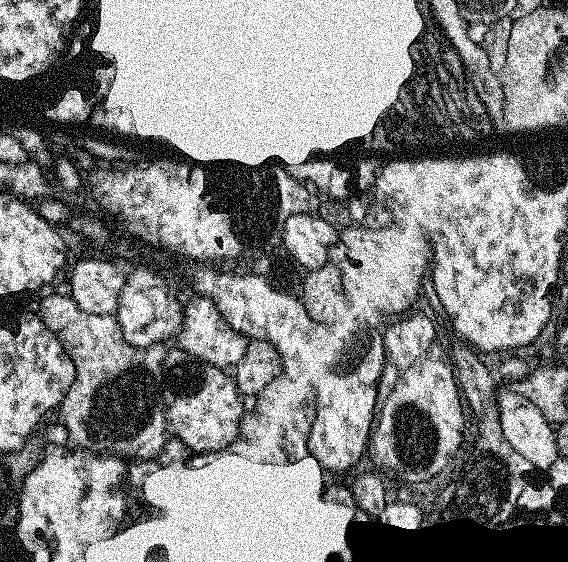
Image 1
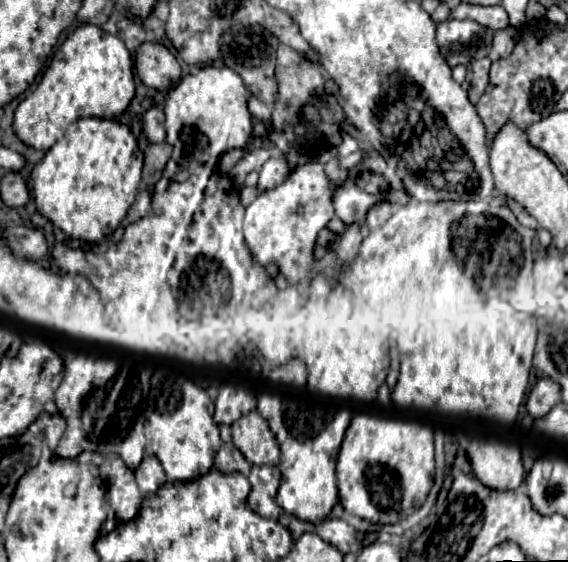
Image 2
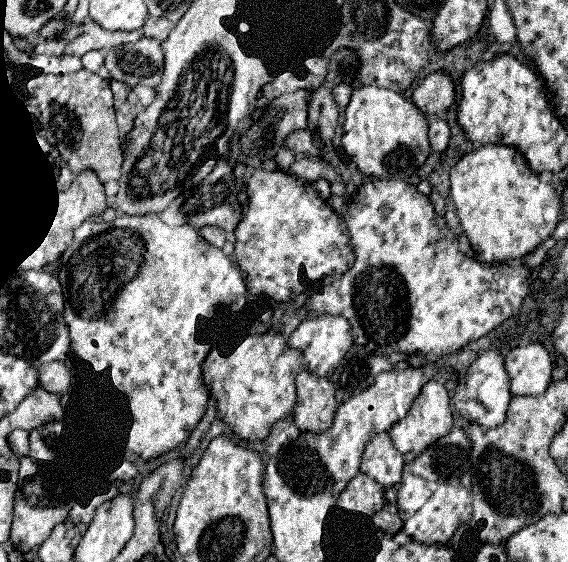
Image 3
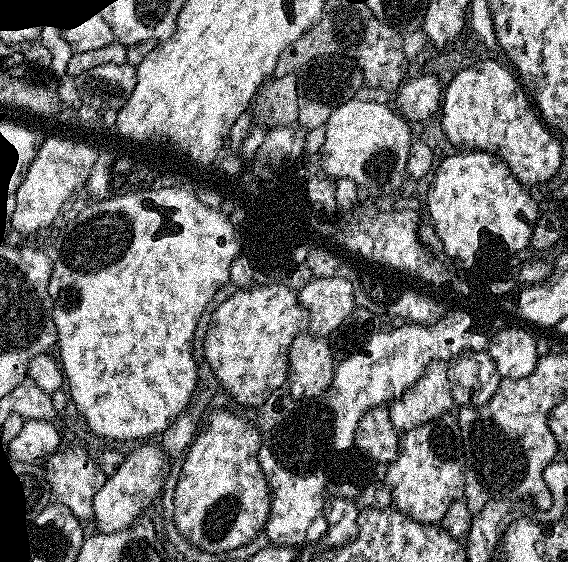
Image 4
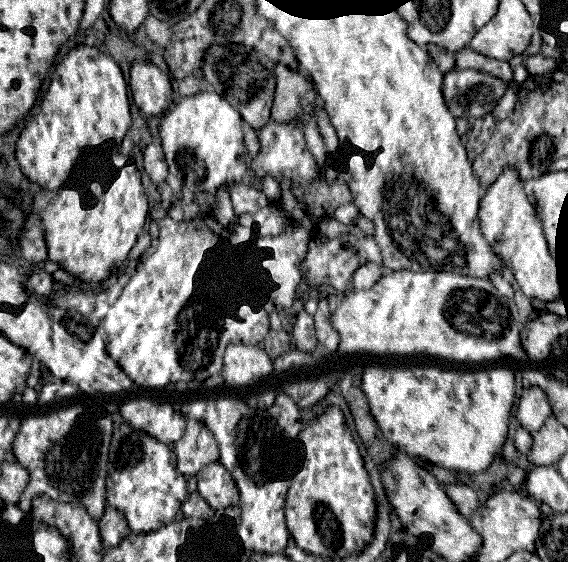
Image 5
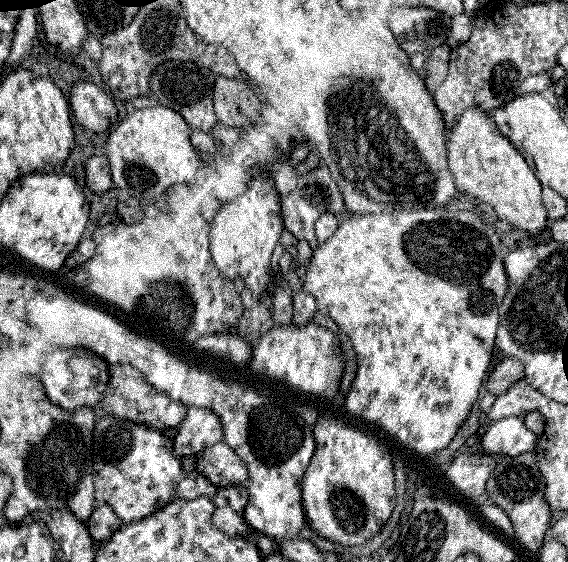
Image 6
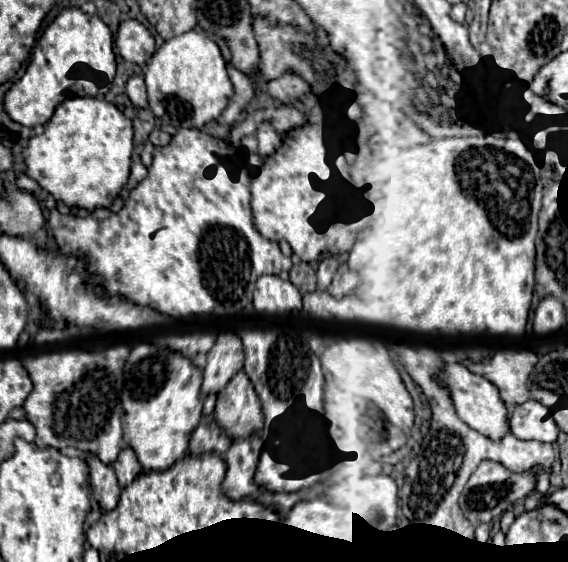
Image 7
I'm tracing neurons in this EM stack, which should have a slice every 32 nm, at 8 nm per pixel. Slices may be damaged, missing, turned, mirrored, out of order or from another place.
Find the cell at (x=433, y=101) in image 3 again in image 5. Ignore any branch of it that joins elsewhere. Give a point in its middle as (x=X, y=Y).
(x=152, y=91)

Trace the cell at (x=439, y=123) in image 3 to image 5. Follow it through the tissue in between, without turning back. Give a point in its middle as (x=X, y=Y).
(x=155, y=164)

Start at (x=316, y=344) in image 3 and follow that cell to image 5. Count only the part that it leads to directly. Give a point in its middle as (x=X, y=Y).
(x=243, y=368)

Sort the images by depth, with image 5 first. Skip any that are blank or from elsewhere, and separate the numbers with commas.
5, 4, 6, 2, 7, 1, 3

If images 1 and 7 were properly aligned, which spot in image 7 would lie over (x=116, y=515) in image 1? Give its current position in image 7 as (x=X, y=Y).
(x=82, y=510)

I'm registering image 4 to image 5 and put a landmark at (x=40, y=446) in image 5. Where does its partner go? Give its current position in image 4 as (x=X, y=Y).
(x=530, y=443)

